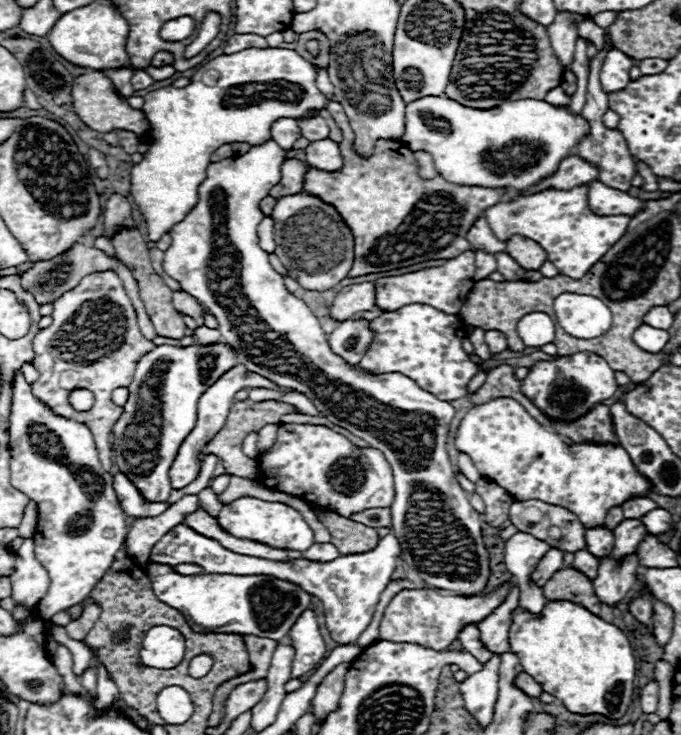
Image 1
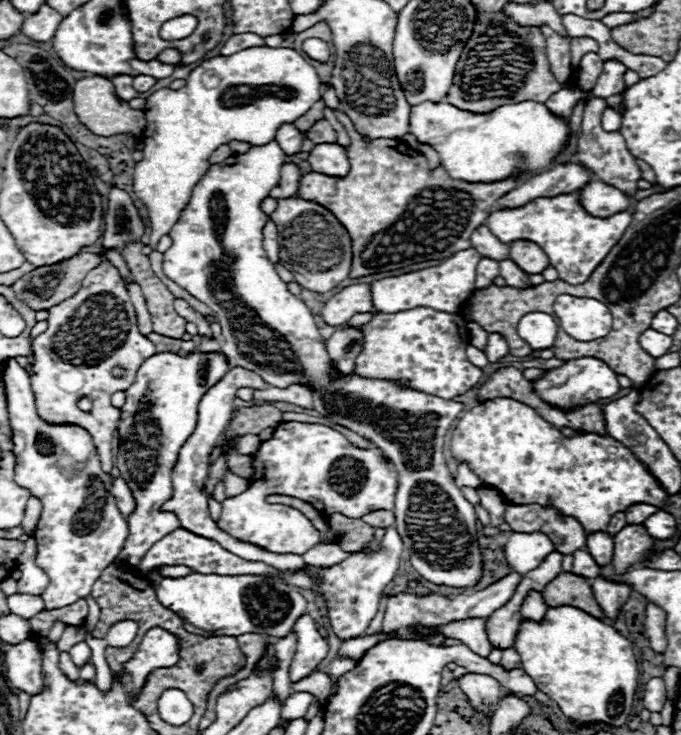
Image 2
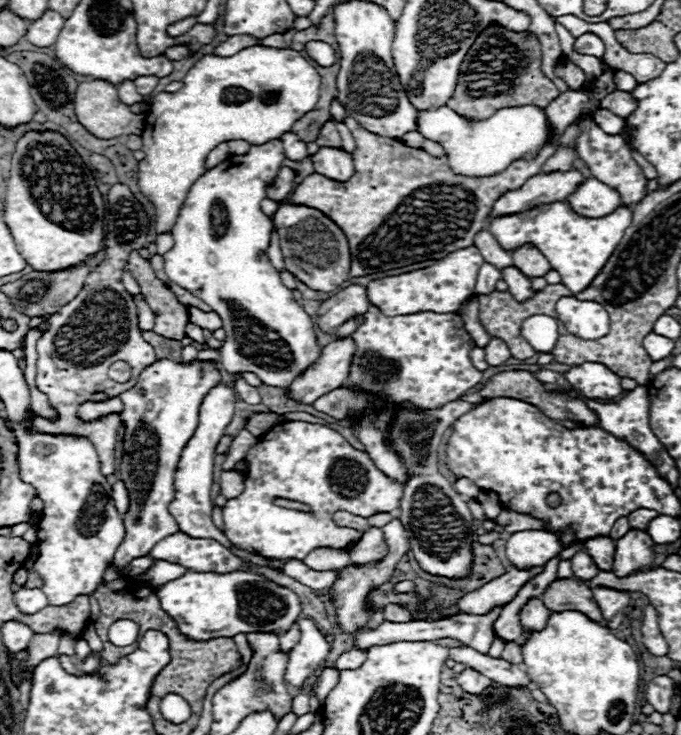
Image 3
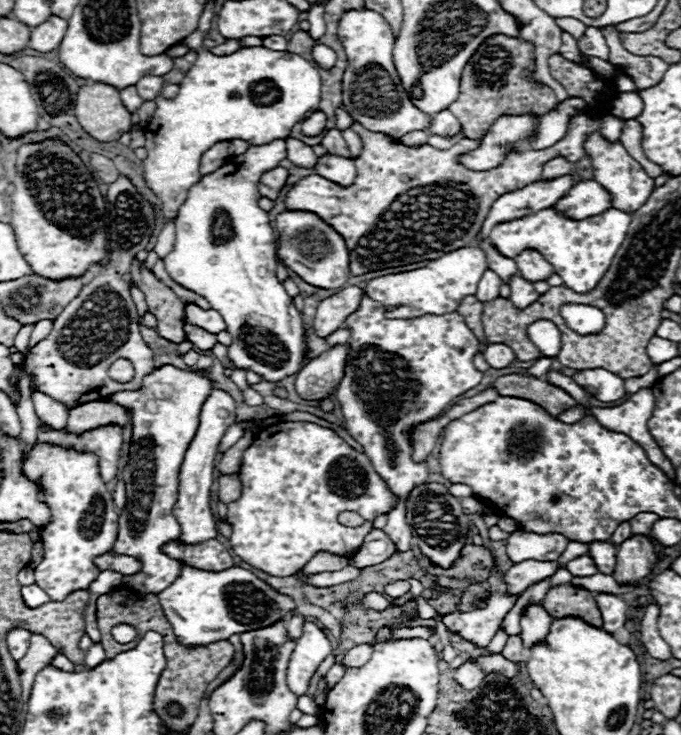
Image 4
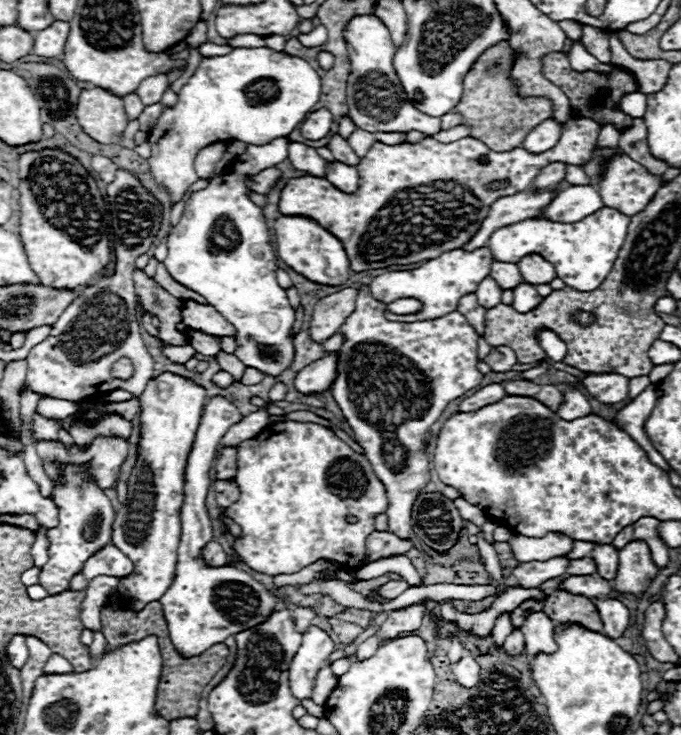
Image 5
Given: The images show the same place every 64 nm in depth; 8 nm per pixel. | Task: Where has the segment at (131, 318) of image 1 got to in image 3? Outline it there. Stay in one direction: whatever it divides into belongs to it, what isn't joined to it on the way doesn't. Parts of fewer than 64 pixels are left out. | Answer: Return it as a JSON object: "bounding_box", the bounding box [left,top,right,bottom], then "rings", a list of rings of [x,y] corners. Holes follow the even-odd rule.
{"bounding_box":[34,184,156,476],"rings":[[[112,184],[108,190],[108,210],[106,210],[106,238],[104,238],[104,260],[96,268],[96,272],[86,276],[84,288],[78,292],[74,300],[70,300],[58,314],[52,314],[50,328],[38,338],[38,362],[36,362],[36,386],[44,392],[52,406],[58,408],[60,418],[56,422],[44,420],[40,416],[34,418],[34,426],[38,432],[46,434],[70,434],[82,436],[92,442],[100,456],[100,468],[104,476],[116,472],[114,462],[114,446],[116,434],[121,426],[119,414],[102,417],[96,422],[80,422],[76,418],[76,408],[86,402],[104,402],[112,396],[126,392],[138,384],[140,372],[154,364],[156,354],[154,348],[142,338],[138,328],[138,308],[132,296],[124,290],[122,272],[128,264],[128,256],[132,250],[146,248],[146,238],[150,230],[150,218],[140,202],[136,202],[134,194],[126,184]],[[116,360],[126,360],[132,366],[132,378],[124,384],[108,378],[108,368]]]}

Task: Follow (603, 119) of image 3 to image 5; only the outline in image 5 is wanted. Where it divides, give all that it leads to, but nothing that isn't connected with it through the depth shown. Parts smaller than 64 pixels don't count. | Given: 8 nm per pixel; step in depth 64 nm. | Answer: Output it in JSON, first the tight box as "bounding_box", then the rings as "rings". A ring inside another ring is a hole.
{"bounding_box":[598,126,620,148],"rings":[[[604,126],[598,136],[598,148],[618,148],[620,134],[612,130],[612,126]]]}

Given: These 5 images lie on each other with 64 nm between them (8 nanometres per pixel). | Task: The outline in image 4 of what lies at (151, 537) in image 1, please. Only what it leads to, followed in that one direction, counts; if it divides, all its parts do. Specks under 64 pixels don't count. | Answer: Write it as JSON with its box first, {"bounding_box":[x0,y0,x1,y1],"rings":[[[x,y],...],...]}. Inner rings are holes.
{"bounding_box":[112,366,212,598],"rings":[[[162,366],[148,374],[142,382],[142,390],[116,392],[112,402],[132,408],[132,448],[130,462],[122,472],[126,482],[128,502],[118,516],[118,538],[114,552],[130,554],[138,558],[142,568],[122,578],[120,588],[134,590],[140,598],[146,594],[160,594],[180,574],[180,562],[162,552],[162,546],[180,538],[180,524],[172,516],[172,508],[178,500],[178,474],[184,462],[184,454],[196,434],[202,404],[212,392],[210,380],[196,372],[178,370],[174,366]]]}

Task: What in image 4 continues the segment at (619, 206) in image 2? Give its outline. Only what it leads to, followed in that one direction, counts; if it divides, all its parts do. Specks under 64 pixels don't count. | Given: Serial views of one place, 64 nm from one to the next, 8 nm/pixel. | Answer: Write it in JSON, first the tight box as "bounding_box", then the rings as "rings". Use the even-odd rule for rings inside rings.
{"bounding_box":[554,180,610,218],"rings":[[[584,180],[574,184],[554,208],[566,218],[590,218],[590,214],[610,208],[610,196],[596,180]]]}

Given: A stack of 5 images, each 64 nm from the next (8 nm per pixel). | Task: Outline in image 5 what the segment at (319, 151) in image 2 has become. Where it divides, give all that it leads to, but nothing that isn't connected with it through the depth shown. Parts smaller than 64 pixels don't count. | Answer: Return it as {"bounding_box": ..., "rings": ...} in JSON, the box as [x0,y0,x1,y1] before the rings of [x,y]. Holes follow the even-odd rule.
{"bounding_box":[326,162,360,194],"rings":[[[332,162],[332,164],[328,164],[326,180],[330,180],[338,190],[352,194],[358,190],[360,176],[358,176],[358,170],[354,166],[346,166],[342,162]]]}

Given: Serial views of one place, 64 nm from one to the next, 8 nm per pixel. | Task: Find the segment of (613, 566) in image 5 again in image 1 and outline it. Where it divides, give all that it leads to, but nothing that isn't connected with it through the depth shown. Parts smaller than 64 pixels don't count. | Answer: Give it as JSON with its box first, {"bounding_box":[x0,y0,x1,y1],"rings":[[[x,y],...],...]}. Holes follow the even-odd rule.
{"bounding_box":[586,528,614,558],"rings":[[[590,528],[586,530],[586,548],[596,556],[596,558],[608,558],[612,554],[614,546],[614,536],[606,528]]]}

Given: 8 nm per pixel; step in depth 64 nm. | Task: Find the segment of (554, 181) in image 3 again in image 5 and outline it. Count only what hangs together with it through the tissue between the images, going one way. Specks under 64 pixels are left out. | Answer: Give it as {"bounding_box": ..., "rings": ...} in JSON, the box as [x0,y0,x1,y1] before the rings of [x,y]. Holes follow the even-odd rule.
{"bounding_box":[462,192,554,250],"rings":[[[518,192],[514,196],[504,196],[496,200],[490,206],[488,216],[484,218],[478,232],[462,246],[462,250],[478,250],[484,248],[490,240],[490,234],[494,234],[502,226],[512,226],[516,222],[522,222],[526,218],[532,218],[542,210],[542,206],[550,204],[550,198],[554,198],[554,192]]]}

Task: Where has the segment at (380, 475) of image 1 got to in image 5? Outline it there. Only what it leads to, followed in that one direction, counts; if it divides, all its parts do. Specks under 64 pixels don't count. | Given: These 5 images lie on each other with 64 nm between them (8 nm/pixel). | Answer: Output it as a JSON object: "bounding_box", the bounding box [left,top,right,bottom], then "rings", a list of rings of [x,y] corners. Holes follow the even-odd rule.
{"bounding_box":[226,422,388,576],"rings":[[[280,422],[280,428],[268,428],[264,430],[262,434],[258,434],[256,438],[250,438],[250,440],[244,440],[240,444],[234,446],[236,448],[236,476],[232,478],[240,490],[240,498],[236,504],[232,504],[230,508],[226,508],[226,516],[230,520],[234,520],[242,532],[244,532],[244,538],[242,540],[236,540],[234,542],[234,548],[238,554],[242,554],[242,558],[246,558],[246,564],[250,568],[254,568],[256,572],[262,572],[262,574],[268,574],[268,576],[276,576],[276,574],[294,574],[310,564],[314,564],[316,560],[332,560],[336,562],[342,570],[358,570],[364,566],[364,556],[366,556],[366,538],[374,532],[374,518],[382,512],[386,512],[388,508],[388,496],[386,496],[386,488],[384,484],[378,480],[378,476],[374,474],[370,462],[366,460],[364,454],[358,454],[354,452],[348,444],[344,444],[330,428],[324,428],[320,424],[312,424],[312,422]],[[348,516],[356,516],[356,524],[350,524],[346,522]]]}

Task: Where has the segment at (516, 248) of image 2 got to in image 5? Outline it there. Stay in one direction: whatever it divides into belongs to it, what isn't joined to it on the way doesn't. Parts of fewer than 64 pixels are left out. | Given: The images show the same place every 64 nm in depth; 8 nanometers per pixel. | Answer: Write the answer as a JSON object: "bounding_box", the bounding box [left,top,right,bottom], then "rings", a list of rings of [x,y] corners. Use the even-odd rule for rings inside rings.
{"bounding_box":[518,254,556,286],"rings":[[[530,254],[526,258],[522,258],[518,262],[518,270],[524,278],[524,282],[538,286],[538,284],[550,284],[556,278],[554,266],[550,266],[550,262],[546,262],[542,256],[538,254]]]}

